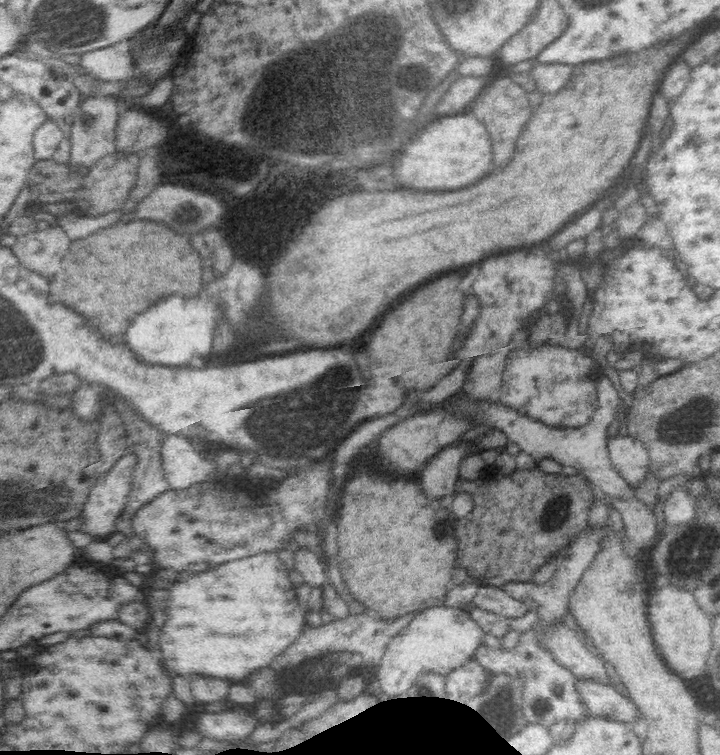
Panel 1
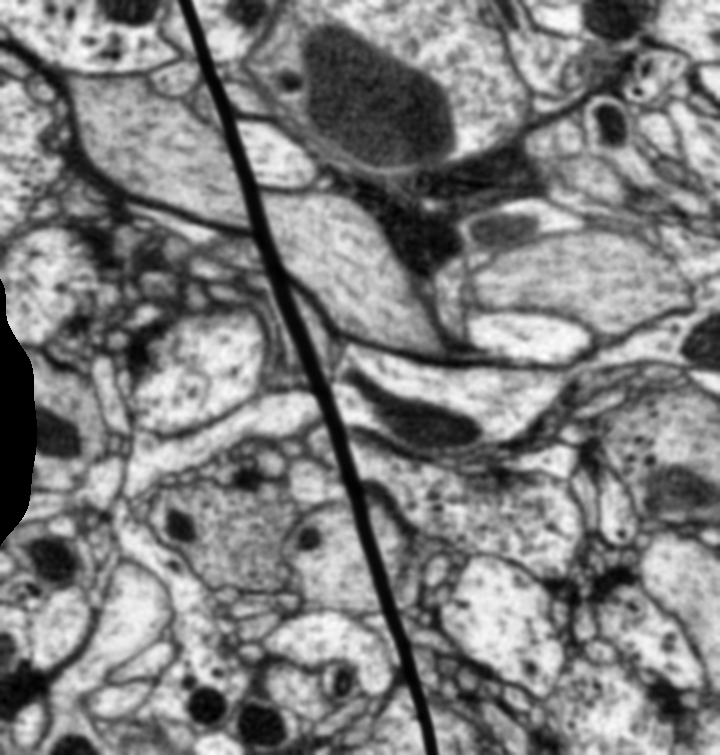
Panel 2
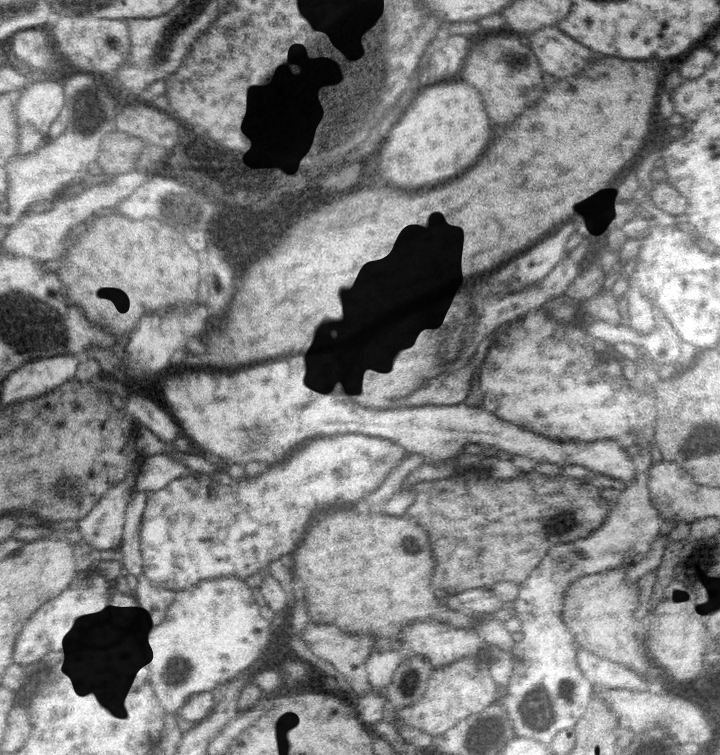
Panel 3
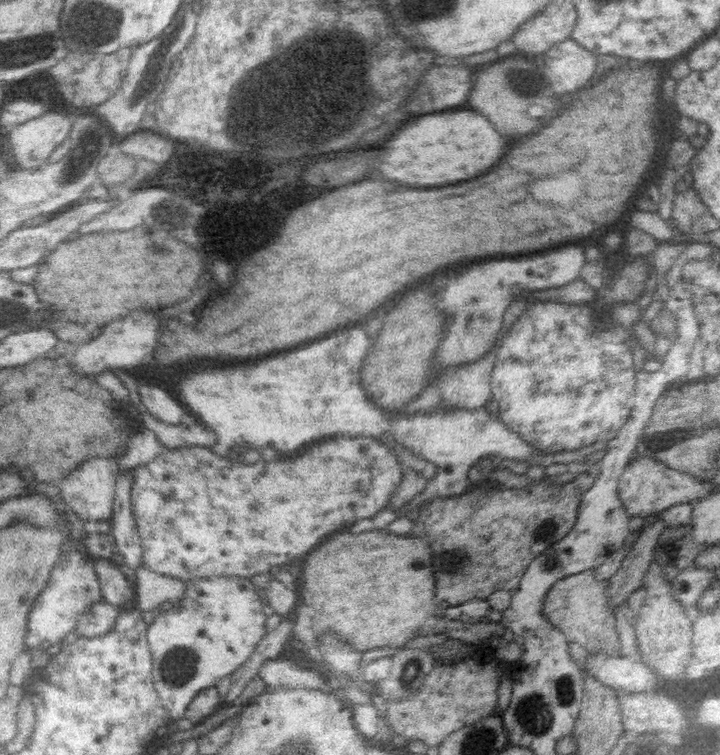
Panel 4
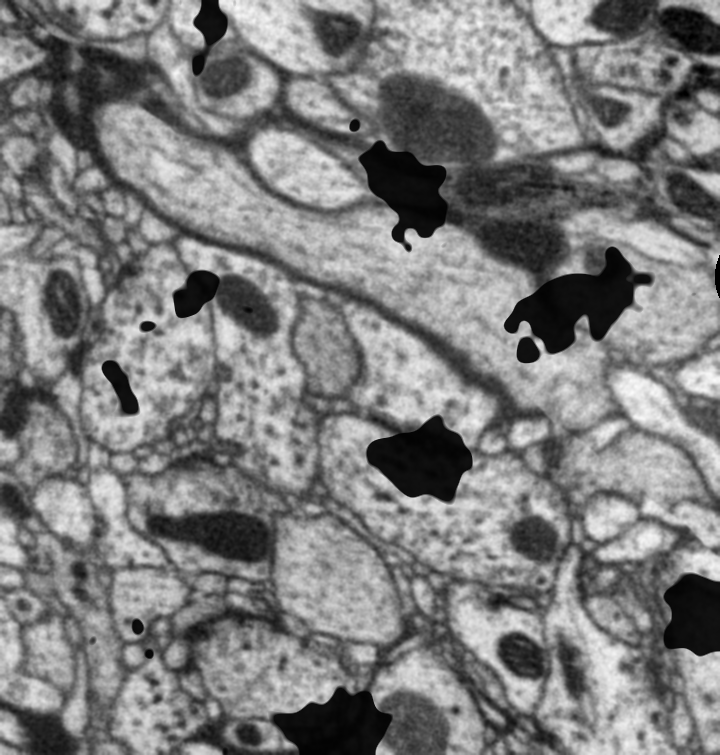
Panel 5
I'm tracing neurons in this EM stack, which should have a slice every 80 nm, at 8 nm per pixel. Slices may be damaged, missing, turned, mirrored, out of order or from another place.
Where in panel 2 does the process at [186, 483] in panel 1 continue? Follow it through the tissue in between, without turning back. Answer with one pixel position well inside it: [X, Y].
[558, 460]

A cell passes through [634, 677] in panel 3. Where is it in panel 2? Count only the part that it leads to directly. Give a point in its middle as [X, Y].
[151, 663]

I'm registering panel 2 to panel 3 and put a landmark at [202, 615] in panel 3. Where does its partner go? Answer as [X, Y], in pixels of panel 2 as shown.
[510, 605]

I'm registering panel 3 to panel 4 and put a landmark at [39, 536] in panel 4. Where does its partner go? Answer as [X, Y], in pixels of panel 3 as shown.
[48, 565]

